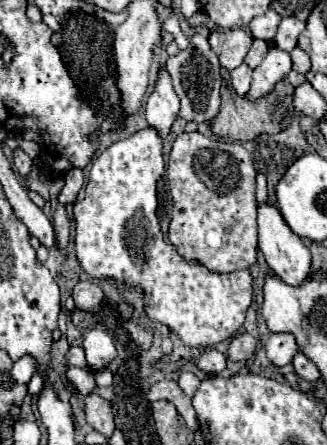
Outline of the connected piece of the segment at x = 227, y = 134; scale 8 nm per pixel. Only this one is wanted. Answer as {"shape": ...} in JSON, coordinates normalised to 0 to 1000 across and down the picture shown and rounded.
{"shape":[[[676,151],[679,164],[679,236],[673,236],[673,254],[648,267],[648,299],[661,308],[685,308],[703,317],[771,317],[801,301],[838,303],[869,294],[887,276],[893,276],[893,254],[899,254],[899,236],[893,236],[893,213],[899,213],[899,196],[875,182],[856,182],[838,204],[826,204],[820,213],[783,222],[783,227],[758,227],[746,218],[734,218],[703,187],[703,164]]]}

